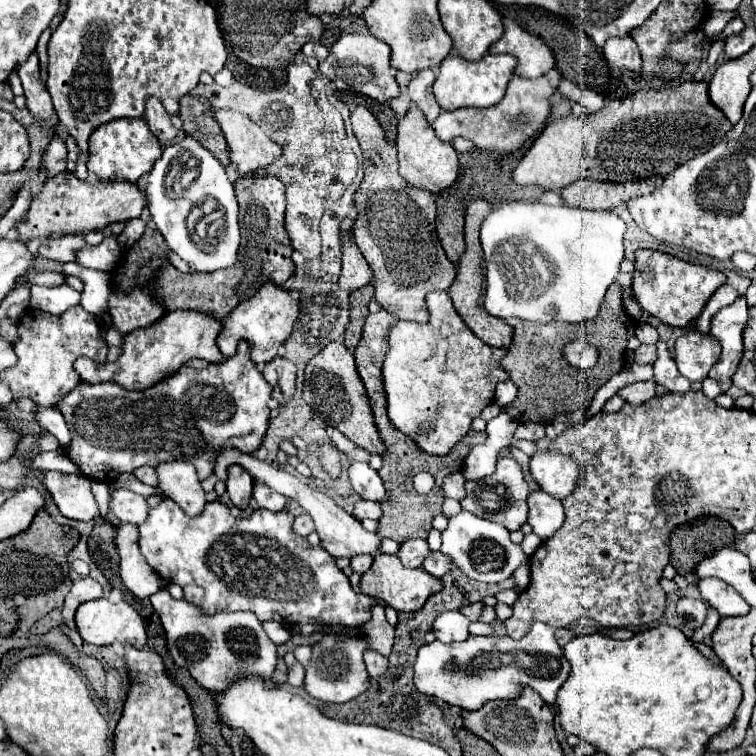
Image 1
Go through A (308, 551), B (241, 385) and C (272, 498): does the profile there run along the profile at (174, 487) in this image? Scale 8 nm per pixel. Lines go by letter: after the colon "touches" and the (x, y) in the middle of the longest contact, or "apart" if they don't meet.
A: touches (181, 507)
B: touches (183, 460)
C: apart

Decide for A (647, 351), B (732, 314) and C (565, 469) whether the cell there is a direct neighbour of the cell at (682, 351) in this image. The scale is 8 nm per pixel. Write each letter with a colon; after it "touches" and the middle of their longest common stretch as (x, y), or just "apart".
A: apart
B: touches (720, 351)
C: apart

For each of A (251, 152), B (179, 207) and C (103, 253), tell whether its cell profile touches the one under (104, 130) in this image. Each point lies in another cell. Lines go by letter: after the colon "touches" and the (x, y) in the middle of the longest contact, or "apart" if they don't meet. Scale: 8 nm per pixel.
A: apart
B: touches (157, 160)
C: apart

